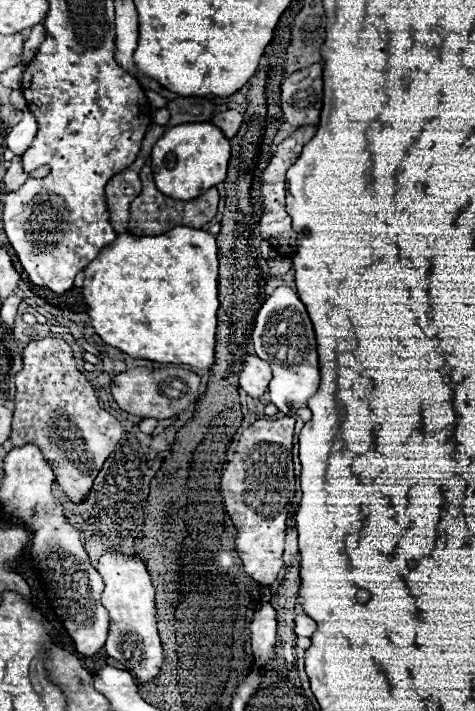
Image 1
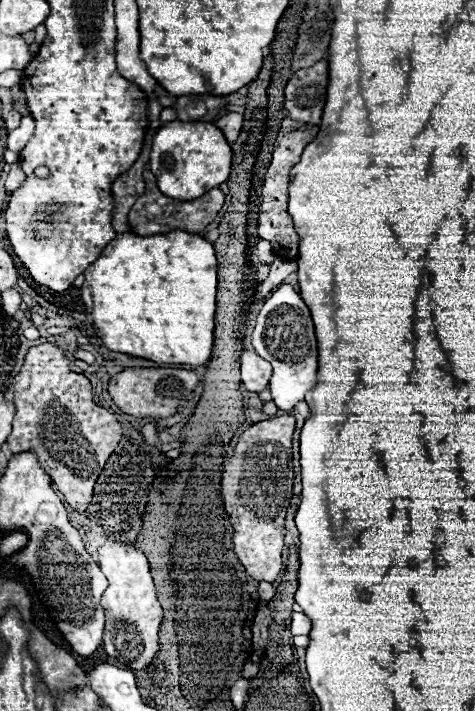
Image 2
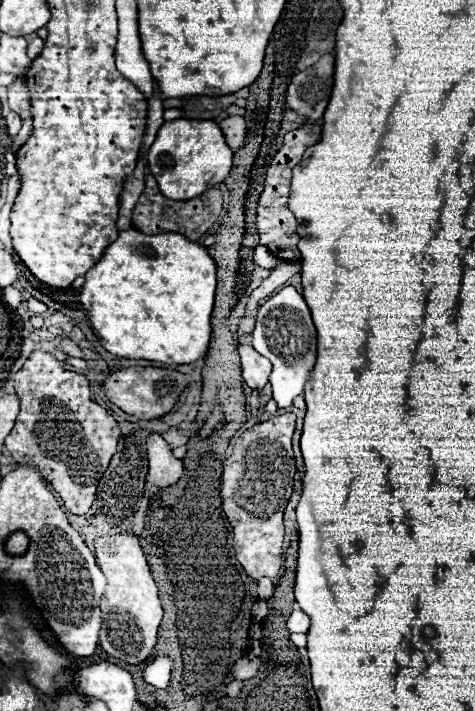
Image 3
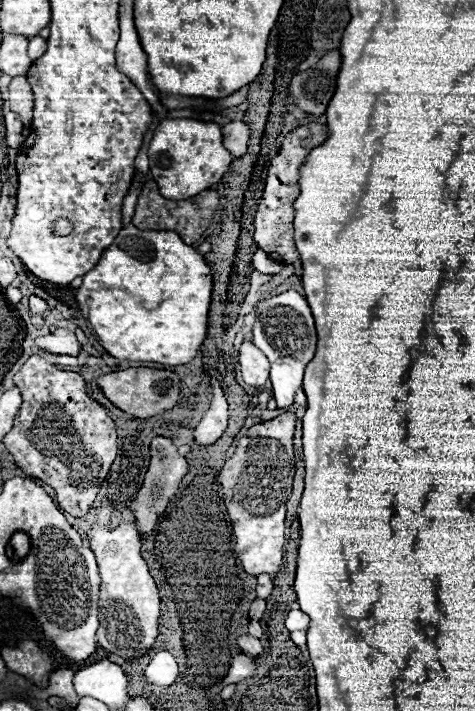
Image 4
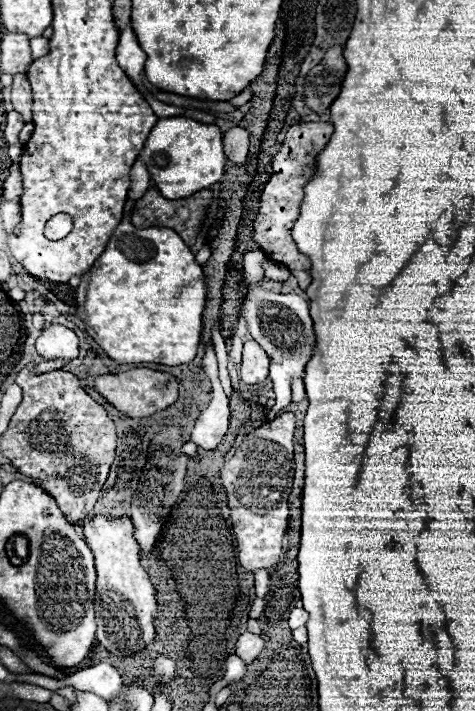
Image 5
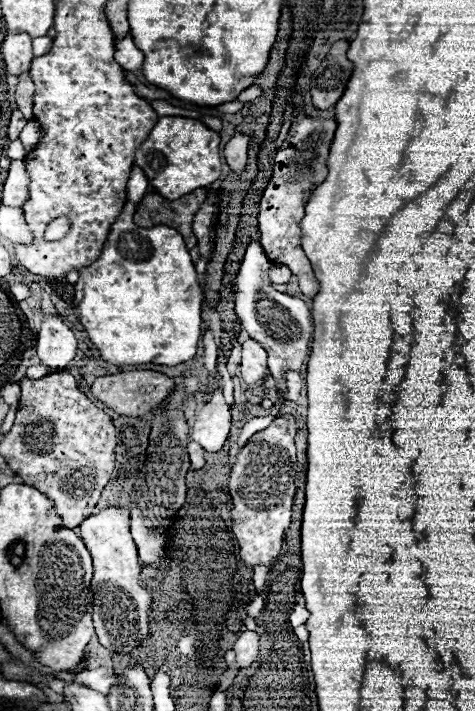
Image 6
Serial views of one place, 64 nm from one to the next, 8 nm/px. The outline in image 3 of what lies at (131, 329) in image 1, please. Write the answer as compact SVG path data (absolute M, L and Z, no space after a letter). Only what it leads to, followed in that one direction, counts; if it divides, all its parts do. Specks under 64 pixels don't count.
M126 230L120 232L120 236L104 250L102 258L86 272L86 282L80 289L80 303L84 307L85 314L90 324L100 340L102 346L122 358L136 358L136 360L154 360L154 362L164 362L164 364L194 364L196 360L202 360L208 352L208 344L210 344L210 316L212 316L212 306L214 306L214 290L216 290L216 266L214 260L208 252L208 248L200 242L188 242L182 234L154 234L154 236L146 236L146 234L138 234L136 230Z

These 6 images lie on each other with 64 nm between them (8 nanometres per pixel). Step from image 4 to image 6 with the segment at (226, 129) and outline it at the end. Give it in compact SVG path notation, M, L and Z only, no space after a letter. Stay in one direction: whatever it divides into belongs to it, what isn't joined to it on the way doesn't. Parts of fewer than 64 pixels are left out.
M232 134L232 138L228 140L228 144L224 146L224 158L228 162L228 166L234 172L242 172L246 166L246 158L248 158L248 144L250 138L246 134Z

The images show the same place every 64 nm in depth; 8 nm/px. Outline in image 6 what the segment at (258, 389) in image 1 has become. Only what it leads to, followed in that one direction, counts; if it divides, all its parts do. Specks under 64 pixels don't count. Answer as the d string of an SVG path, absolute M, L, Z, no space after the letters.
M248 340L242 344L242 364L240 372L244 382L254 384L268 374L268 364L266 364L266 352L256 340Z

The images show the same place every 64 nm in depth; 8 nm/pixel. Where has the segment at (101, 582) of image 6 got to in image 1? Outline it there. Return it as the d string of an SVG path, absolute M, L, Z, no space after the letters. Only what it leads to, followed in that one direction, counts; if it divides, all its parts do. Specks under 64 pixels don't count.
M108 552L100 558L98 572L106 582L102 604L106 604L106 610L110 612L110 632L104 650L108 652L108 656L122 662L136 680L152 682L160 674L160 668L164 664L164 650L156 630L154 586L150 582L148 570L140 558Z

